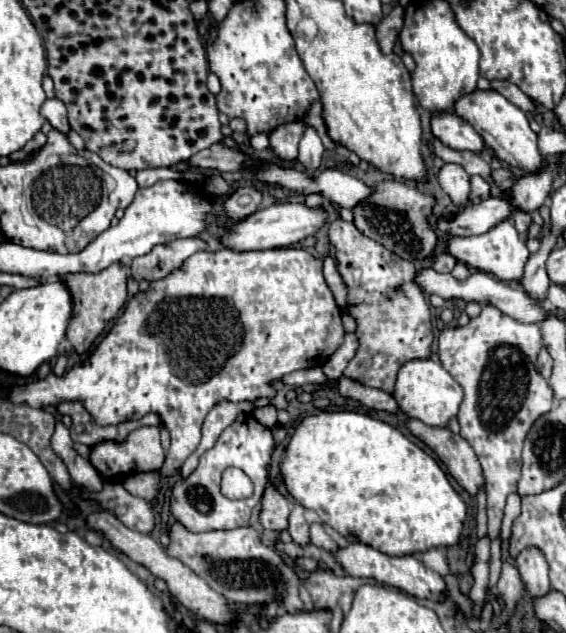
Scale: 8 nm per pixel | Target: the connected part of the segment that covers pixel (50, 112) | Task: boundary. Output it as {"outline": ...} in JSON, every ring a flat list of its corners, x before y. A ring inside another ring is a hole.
{"outline":[[58,98,46,100,46,102,42,104,42,110,40,110,40,112,44,114,44,118,46,118,56,130,68,134,70,124,68,124,68,120,66,120,66,104,64,104,62,100,58,100]]}

